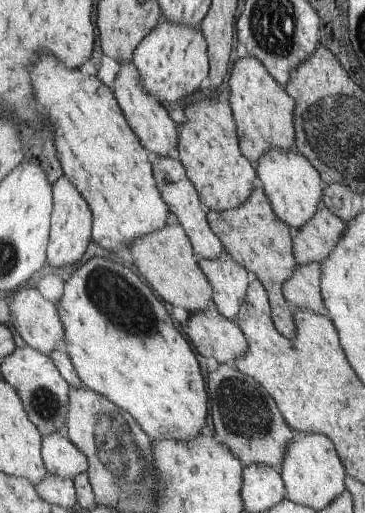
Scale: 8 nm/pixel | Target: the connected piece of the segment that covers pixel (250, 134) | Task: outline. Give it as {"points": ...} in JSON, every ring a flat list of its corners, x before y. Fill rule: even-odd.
{"points":[[255,57,239,59,228,80,230,104,238,127,243,155,257,164,269,150,296,149,296,100]]}

